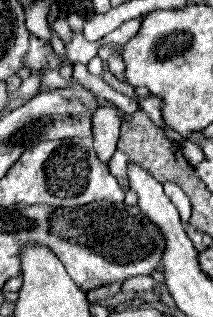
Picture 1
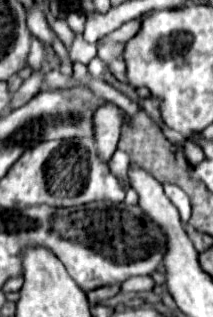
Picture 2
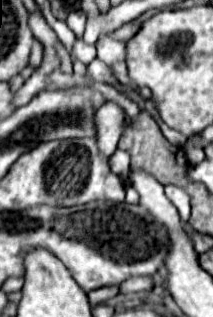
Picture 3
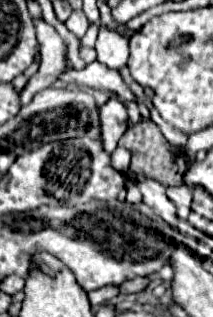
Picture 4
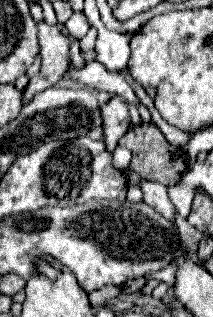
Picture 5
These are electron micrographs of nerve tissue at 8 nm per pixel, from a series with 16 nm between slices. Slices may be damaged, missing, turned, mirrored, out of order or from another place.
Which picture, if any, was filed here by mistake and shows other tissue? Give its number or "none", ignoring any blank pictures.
none

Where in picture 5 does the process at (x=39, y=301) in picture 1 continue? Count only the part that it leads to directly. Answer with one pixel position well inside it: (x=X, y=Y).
(x=59, y=313)

